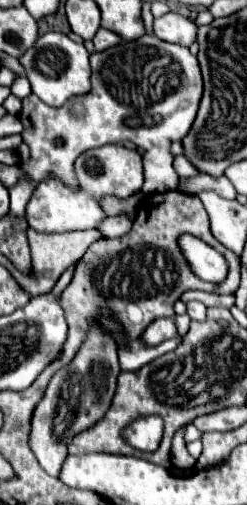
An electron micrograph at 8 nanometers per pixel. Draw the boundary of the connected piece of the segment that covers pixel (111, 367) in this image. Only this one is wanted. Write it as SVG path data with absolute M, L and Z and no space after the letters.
M89 321L85 341L81 343L77 355L69 365L65 365L51 377L43 399L37 403L31 417L29 447L39 465L51 477L59 477L59 469L67 457L67 443L71 441L71 437L75 433L81 433L87 425L99 421L99 417L109 409L111 397L115 395L119 371L121 367L113 337L103 333L103 329L99 329L95 321Z

